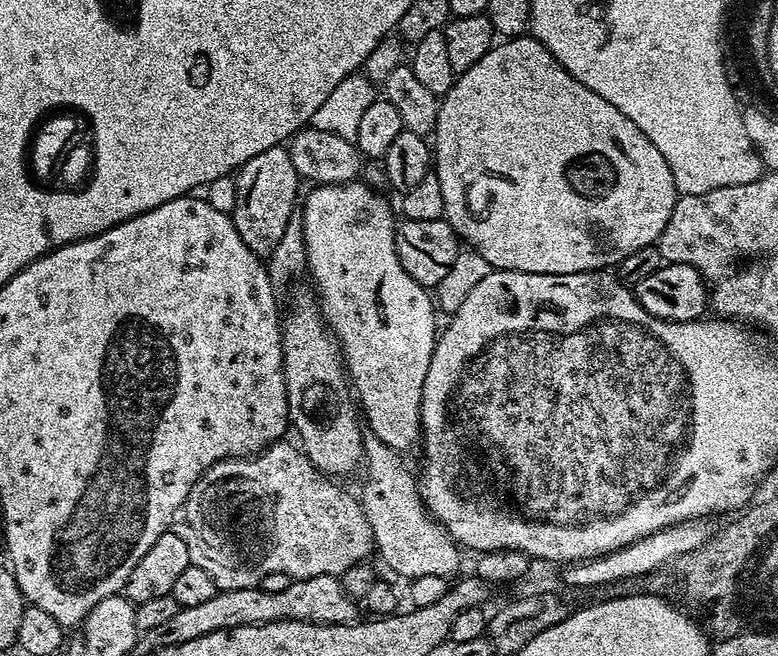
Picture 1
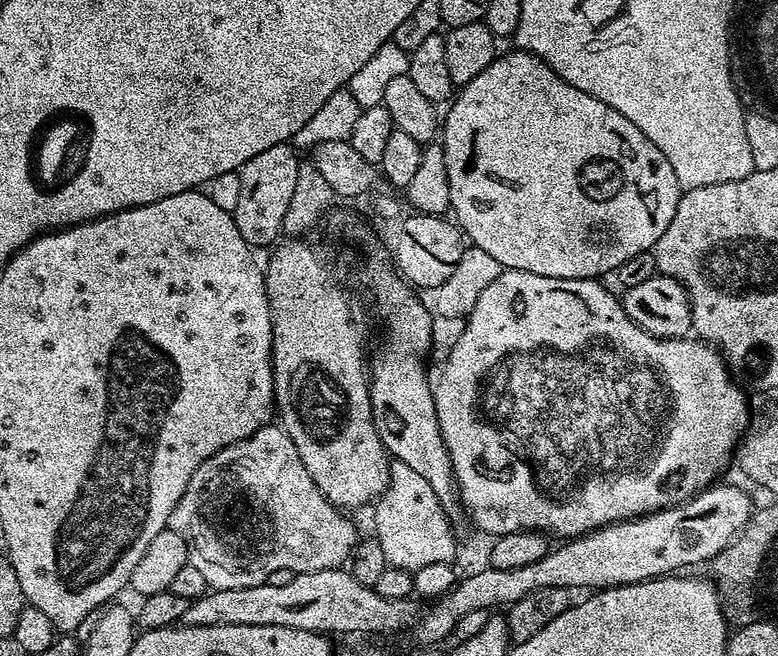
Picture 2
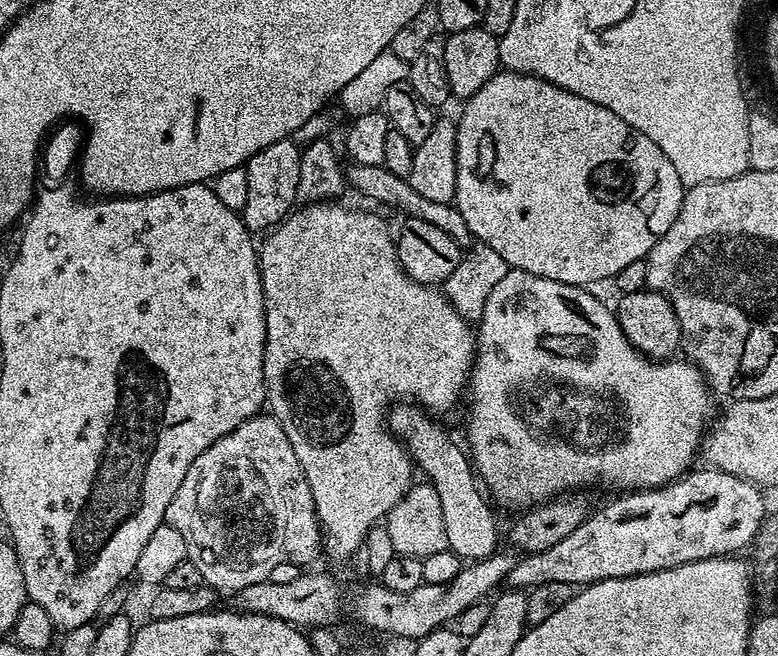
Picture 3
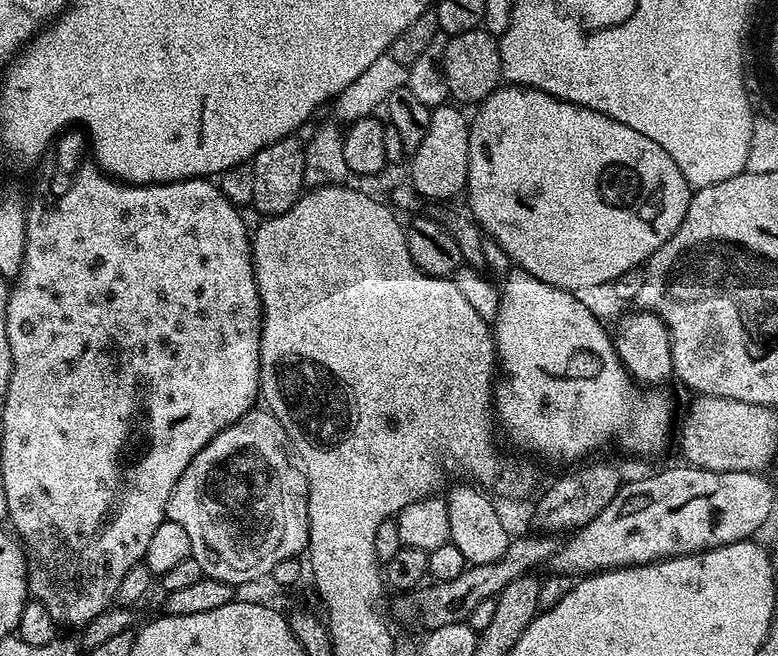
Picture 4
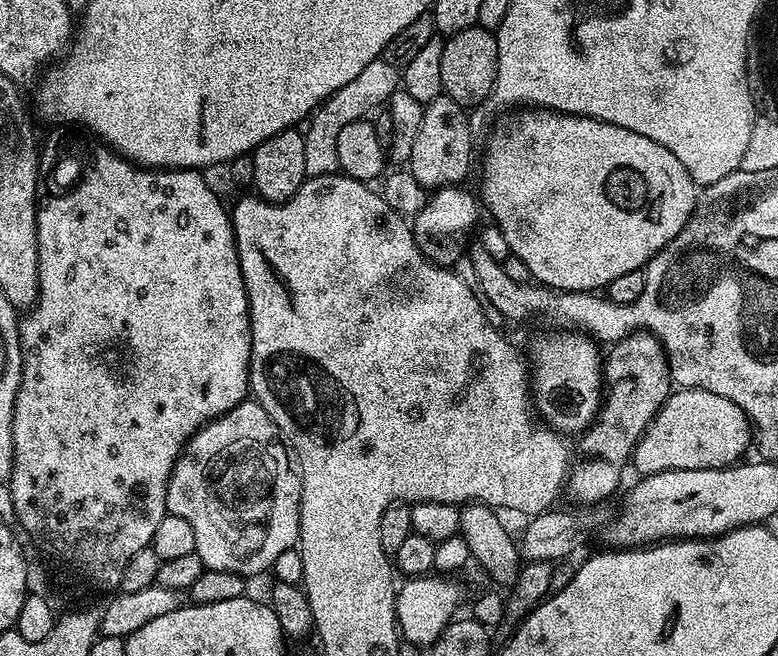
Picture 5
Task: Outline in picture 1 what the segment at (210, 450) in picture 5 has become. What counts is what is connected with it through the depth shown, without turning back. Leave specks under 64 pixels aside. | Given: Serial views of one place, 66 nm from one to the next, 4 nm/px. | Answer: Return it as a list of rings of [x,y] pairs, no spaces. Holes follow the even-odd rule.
[[[277,442],[264,449],[262,452],[250,456],[237,456],[231,460],[220,460],[214,466],[210,466],[194,482],[188,497],[178,506],[178,510],[172,519],[171,532],[178,534],[182,542],[186,542],[186,550],[190,550],[190,564],[206,570],[210,578],[214,578],[217,589],[220,590],[242,590],[243,588],[255,588],[260,585],[263,578],[268,574],[288,574],[293,580],[309,580],[315,576],[341,576],[350,566],[365,563],[368,555],[373,555],[374,545],[372,542],[372,531],[370,522],[366,522],[364,508],[359,499],[352,496],[344,488],[339,488],[335,479],[329,478],[319,472],[310,462],[310,458],[295,443]]]

